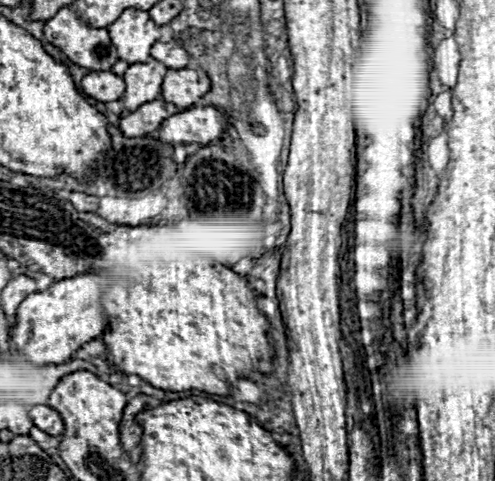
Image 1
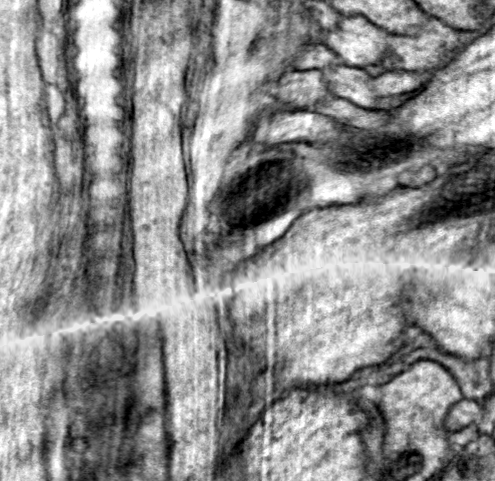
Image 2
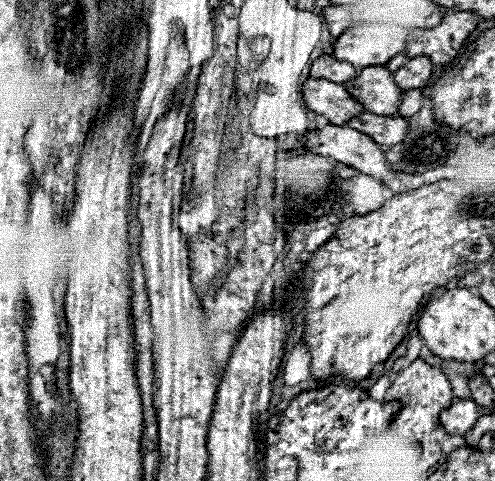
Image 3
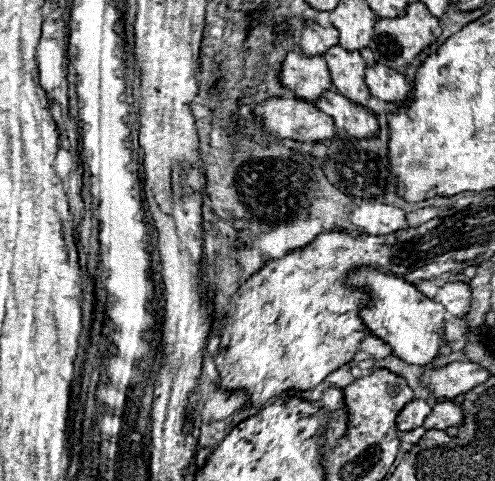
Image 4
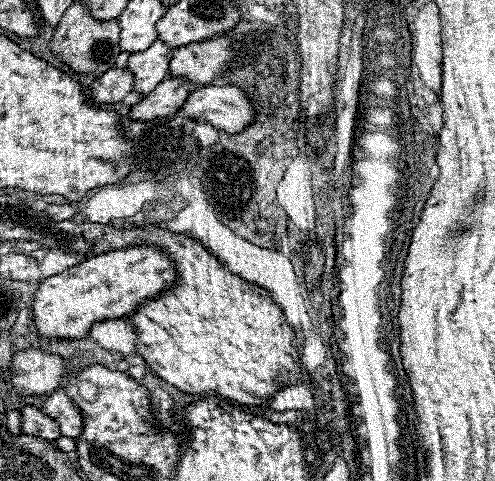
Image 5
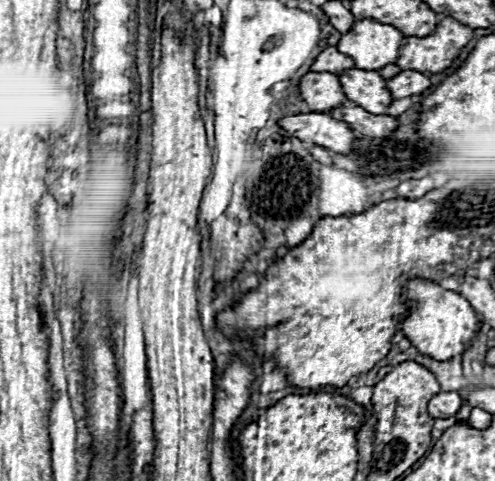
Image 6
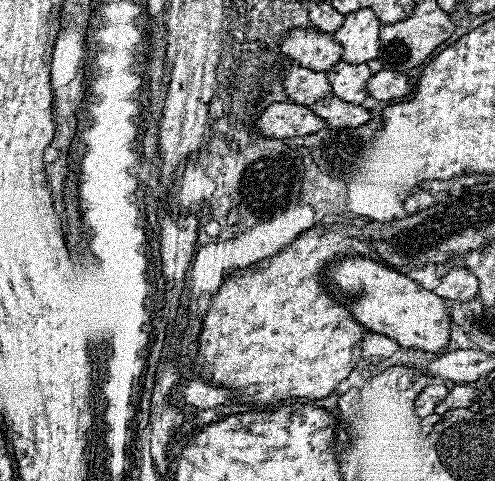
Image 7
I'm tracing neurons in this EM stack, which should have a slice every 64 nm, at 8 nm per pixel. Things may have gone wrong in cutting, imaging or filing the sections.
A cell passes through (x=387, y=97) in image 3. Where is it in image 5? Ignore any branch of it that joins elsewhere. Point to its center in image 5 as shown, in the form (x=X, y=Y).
(x=151, y=67)

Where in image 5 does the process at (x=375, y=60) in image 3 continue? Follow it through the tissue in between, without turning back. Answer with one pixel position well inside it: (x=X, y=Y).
(x=137, y=20)

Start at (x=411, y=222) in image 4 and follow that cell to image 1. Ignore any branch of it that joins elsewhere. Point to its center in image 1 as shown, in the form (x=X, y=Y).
(x=83, y=203)

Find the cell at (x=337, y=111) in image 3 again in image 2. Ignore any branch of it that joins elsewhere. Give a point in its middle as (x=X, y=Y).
(x=302, y=87)

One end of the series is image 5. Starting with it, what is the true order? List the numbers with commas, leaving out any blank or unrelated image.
5, 7, 4, 1, 2, 6, 3

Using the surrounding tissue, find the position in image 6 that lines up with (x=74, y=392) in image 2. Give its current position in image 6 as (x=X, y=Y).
(x=76, y=396)

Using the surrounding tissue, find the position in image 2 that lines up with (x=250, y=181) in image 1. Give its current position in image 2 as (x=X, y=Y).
(x=220, y=190)

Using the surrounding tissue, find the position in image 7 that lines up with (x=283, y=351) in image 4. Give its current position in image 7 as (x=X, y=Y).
(x=285, y=357)

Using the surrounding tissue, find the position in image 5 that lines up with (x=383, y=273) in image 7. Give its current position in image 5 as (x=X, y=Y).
(x=96, y=263)

